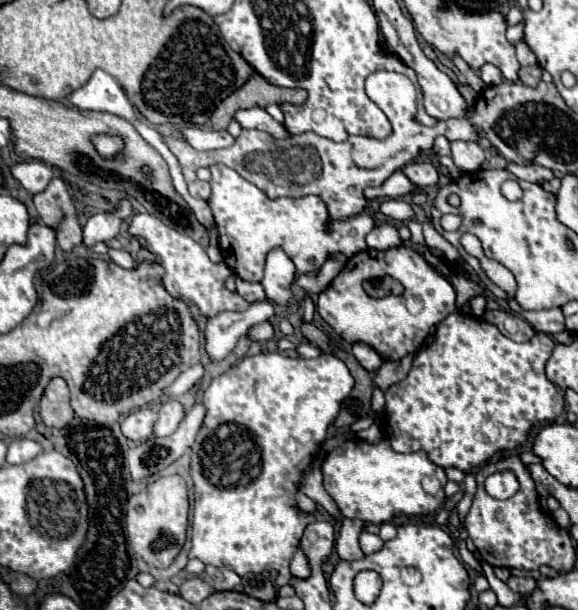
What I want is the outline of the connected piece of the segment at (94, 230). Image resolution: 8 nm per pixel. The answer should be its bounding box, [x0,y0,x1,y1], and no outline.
[83,199,131,249]

